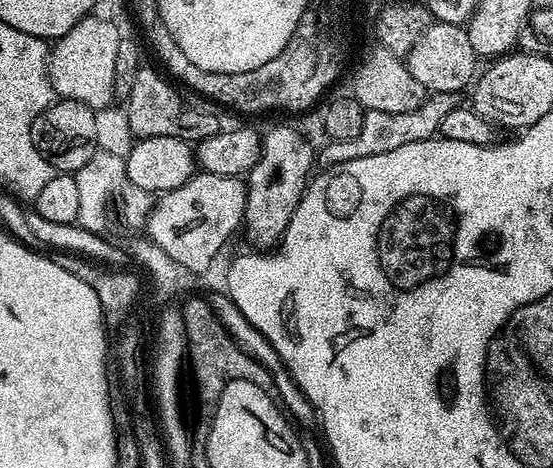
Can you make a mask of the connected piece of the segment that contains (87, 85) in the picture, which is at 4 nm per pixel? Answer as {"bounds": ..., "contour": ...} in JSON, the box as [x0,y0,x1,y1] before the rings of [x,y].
{"bounds":[47,18,121,111],"contour":[[[82,18],[65,36],[54,39],[47,59],[47,74],[59,98],[77,100],[96,111],[110,107],[116,101],[115,73],[117,44],[121,31],[107,18]]]}

